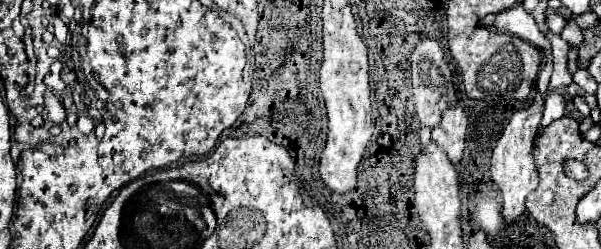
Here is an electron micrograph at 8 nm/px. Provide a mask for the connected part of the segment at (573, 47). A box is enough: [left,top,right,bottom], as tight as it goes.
[561,21,583,73]

